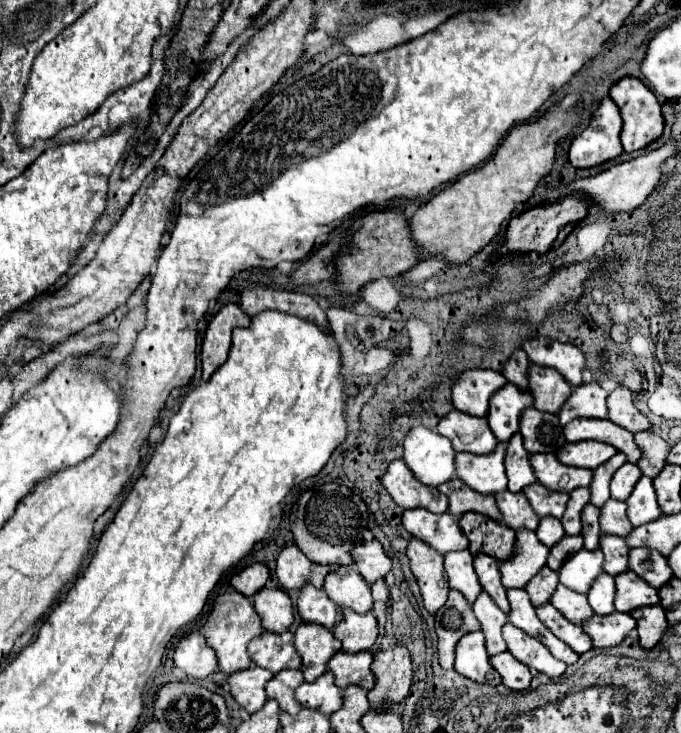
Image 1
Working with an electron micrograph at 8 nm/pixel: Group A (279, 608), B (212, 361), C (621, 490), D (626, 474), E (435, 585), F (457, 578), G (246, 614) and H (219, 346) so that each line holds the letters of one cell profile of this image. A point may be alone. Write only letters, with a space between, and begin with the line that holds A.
A
B H
C D
E
F
G

